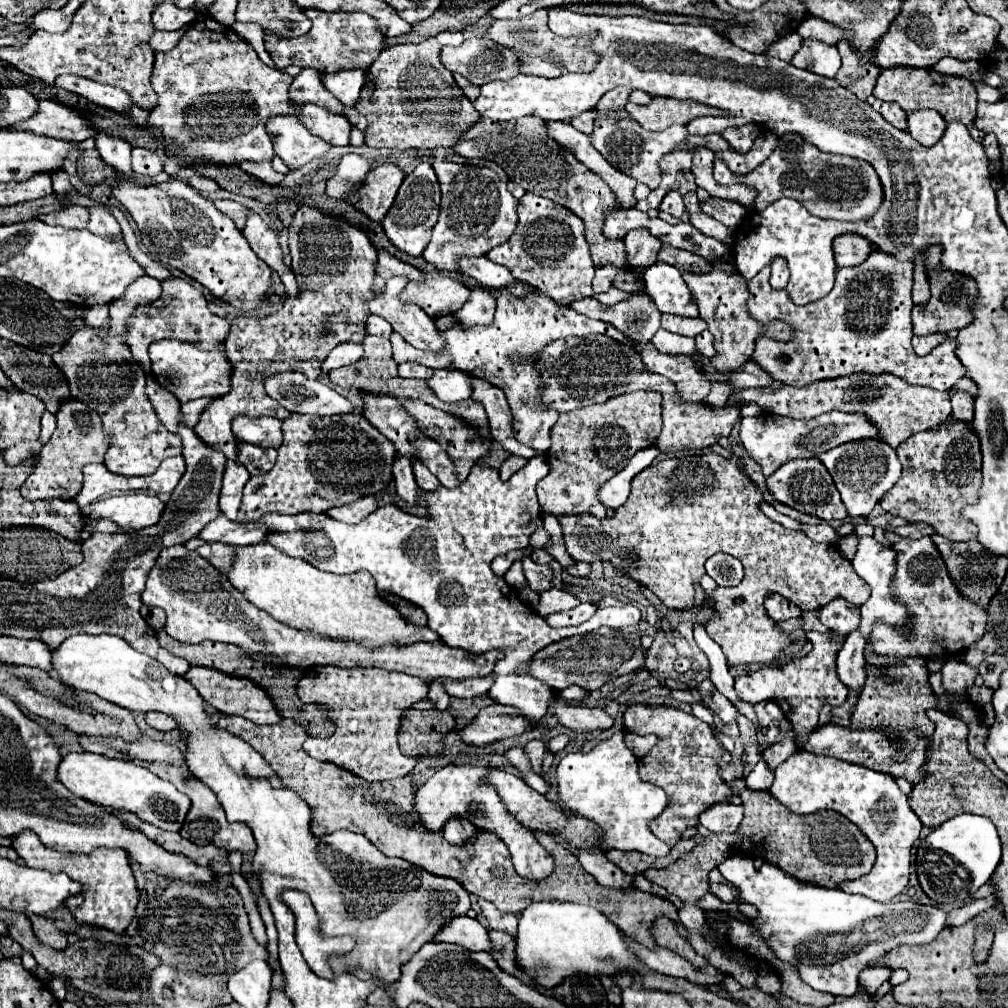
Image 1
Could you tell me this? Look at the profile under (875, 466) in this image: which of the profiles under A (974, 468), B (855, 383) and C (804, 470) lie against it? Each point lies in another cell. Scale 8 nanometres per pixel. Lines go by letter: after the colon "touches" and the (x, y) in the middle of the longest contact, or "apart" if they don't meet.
A: touches (897, 480)
B: touches (888, 444)
C: touches (834, 485)

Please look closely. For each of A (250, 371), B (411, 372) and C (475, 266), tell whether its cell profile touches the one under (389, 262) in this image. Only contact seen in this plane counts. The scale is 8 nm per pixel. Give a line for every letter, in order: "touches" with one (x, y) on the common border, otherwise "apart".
A: touches (376, 262)
B: apart
C: apart

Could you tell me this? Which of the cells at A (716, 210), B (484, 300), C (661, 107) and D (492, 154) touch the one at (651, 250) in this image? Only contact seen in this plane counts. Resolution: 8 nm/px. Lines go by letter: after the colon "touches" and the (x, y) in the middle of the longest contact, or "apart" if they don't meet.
A: apart
B: apart
C: apart
D: touches (625, 255)

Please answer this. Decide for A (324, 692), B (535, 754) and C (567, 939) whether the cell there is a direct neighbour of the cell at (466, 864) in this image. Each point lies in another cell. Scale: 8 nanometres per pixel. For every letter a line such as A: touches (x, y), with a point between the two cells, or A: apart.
A: touches (357, 774)
B: apart
C: touches (579, 903)

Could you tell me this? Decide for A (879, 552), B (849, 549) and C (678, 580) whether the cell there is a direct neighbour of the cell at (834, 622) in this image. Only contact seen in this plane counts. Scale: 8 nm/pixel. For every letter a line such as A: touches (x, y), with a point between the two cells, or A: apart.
A: touches (860, 617)
B: apart
C: touches (844, 600)

